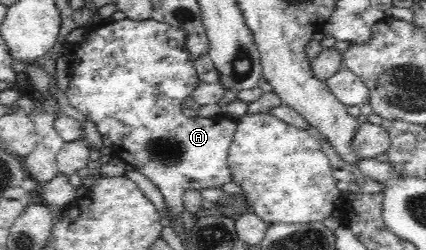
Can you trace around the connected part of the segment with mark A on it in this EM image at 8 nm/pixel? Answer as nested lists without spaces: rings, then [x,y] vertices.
[[[154,18],[146,21],[110,19],[87,29],[83,39],[68,46],[68,61],[72,65],[66,92],[69,102],[93,121],[103,137],[112,141],[115,157],[120,157],[154,183],[170,217],[165,222],[174,233],[178,233],[174,221],[182,219],[186,193],[202,194],[208,189],[221,189],[232,181],[227,157],[237,126],[237,120],[231,117],[213,120],[211,117],[187,117],[182,112],[182,100],[191,95],[199,82],[195,59],[185,49],[187,35],[184,29]]]

